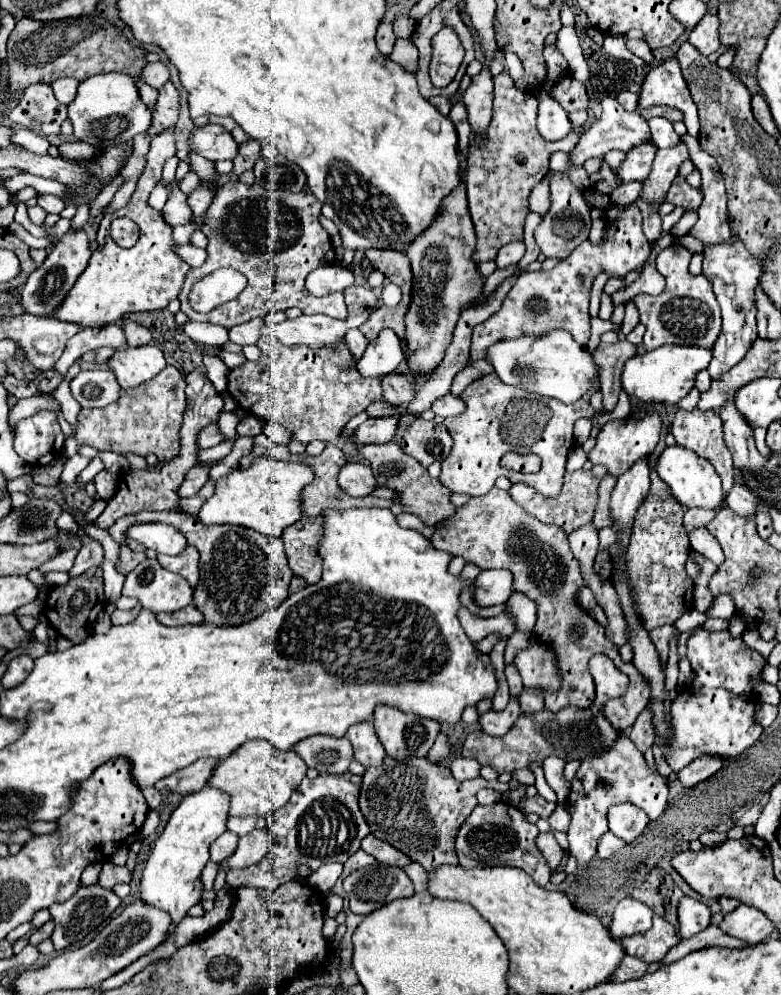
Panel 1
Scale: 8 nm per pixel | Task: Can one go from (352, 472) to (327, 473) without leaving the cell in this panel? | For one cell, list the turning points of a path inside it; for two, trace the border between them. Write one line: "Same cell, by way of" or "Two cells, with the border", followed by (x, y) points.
Two cells, with the border (348, 462), (340, 470), (338, 476), (338, 482), (341, 486), (341, 489), (345, 493), (348, 493), (350, 496), (353, 497), (366, 497), (372, 494)

